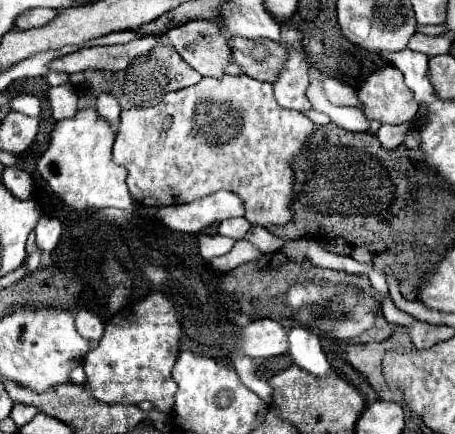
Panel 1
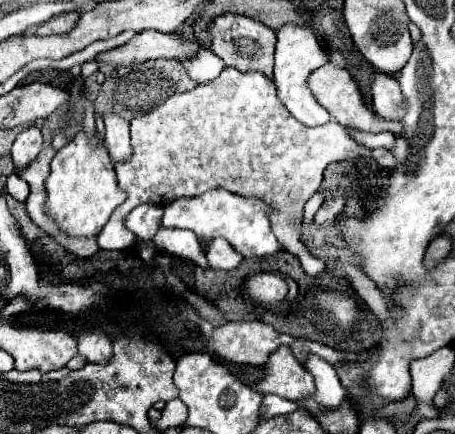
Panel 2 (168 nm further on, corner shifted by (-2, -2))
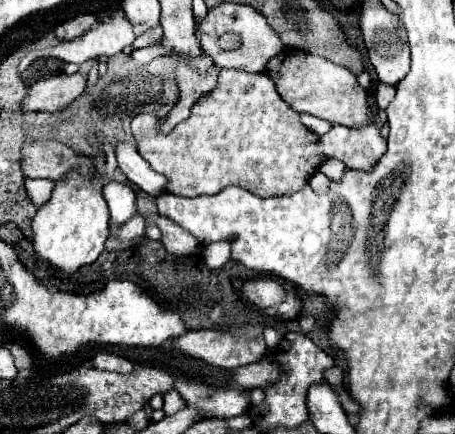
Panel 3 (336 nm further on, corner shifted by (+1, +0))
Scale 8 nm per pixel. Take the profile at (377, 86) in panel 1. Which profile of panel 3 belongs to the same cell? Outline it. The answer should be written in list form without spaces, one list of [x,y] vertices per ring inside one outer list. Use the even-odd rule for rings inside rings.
[[[378,82],[378,86],[376,86],[376,104],[378,104],[378,108],[384,110],[394,100],[394,94],[396,94],[394,86]]]

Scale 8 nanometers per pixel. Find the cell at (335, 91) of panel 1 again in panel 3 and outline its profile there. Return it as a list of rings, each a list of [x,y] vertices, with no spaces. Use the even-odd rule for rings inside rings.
[[[286,50],[286,56],[282,52],[266,66],[266,72],[272,76],[280,96],[296,112],[308,112],[322,120],[348,128],[362,128],[370,122],[366,114],[366,90],[356,82],[356,76],[340,64],[314,54]]]

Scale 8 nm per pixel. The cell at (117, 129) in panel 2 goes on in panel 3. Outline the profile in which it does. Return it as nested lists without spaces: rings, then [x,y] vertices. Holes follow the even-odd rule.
[[[116,142],[114,152],[116,152],[118,168],[140,190],[144,190],[150,196],[158,196],[166,190],[166,178],[162,174],[154,172],[130,142]]]

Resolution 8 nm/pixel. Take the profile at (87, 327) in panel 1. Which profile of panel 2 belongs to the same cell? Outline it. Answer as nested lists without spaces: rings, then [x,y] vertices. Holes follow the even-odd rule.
[[[87,332],[79,336],[79,354],[87,358],[87,362],[105,364],[111,360],[113,346],[111,340],[101,332]]]

